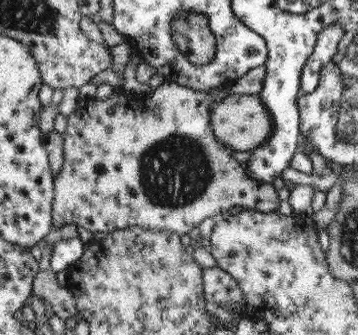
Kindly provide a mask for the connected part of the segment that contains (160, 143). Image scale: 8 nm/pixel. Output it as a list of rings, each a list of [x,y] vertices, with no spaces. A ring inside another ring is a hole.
[[[163,82],[155,90],[144,97],[136,99],[132,96],[121,96],[120,98],[105,98],[105,100],[80,98],[77,109],[67,117],[67,129],[62,134],[63,157],[61,171],[54,178],[54,196],[52,201],[52,220],[53,228],[57,228],[65,223],[74,223],[95,233],[101,231],[104,233],[113,230],[123,230],[132,227],[142,227],[151,231],[171,231],[182,236],[189,233],[193,227],[199,226],[203,219],[207,217],[218,218],[237,209],[254,209],[262,212],[271,212],[277,210],[279,201],[284,195],[279,193],[272,183],[260,183],[247,172],[247,166],[241,161],[233,158],[233,148],[221,144],[215,134],[213,134],[213,126],[211,125],[211,109],[215,102],[211,97],[210,90],[191,89],[176,83]]]

